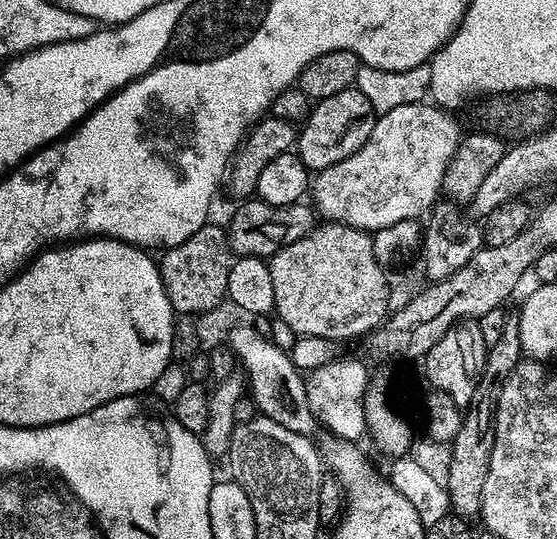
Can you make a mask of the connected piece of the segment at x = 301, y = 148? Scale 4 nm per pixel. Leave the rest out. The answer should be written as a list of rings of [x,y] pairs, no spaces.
[[[353,87],[346,91],[338,91],[338,95],[330,95],[326,99],[315,102],[298,129],[294,152],[302,159],[309,171],[319,171],[326,167],[334,167],[334,163],[342,163],[342,159],[350,159],[366,139],[370,139],[370,131],[376,126],[377,113],[362,91]]]

